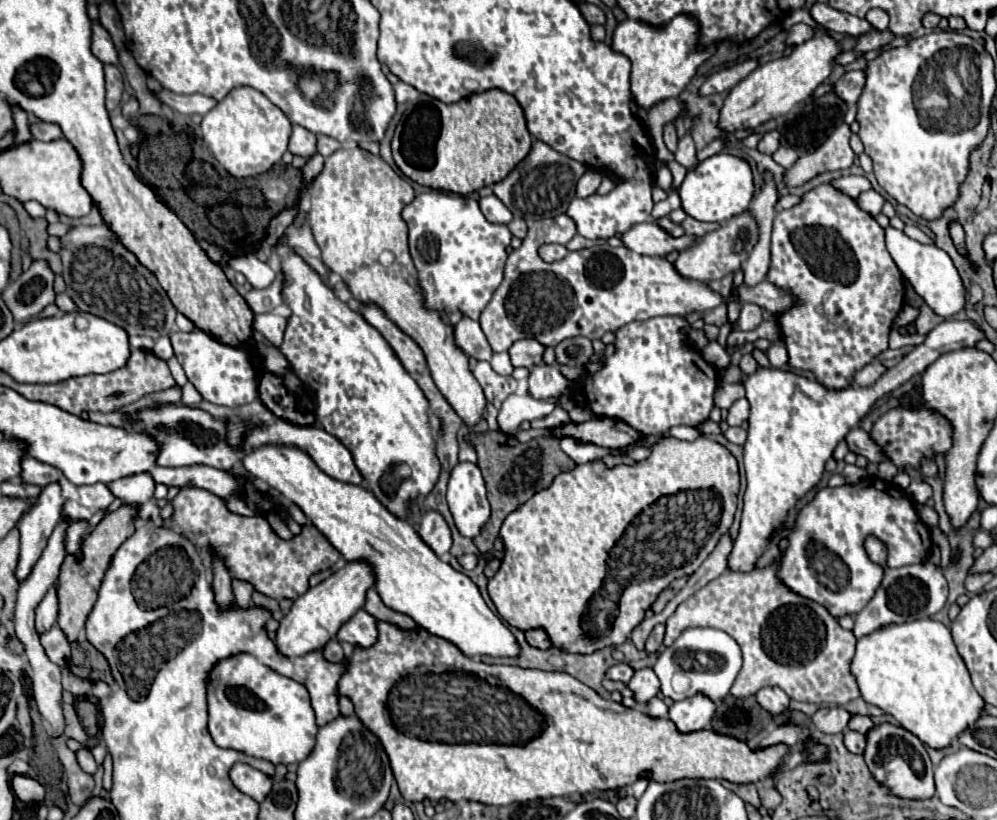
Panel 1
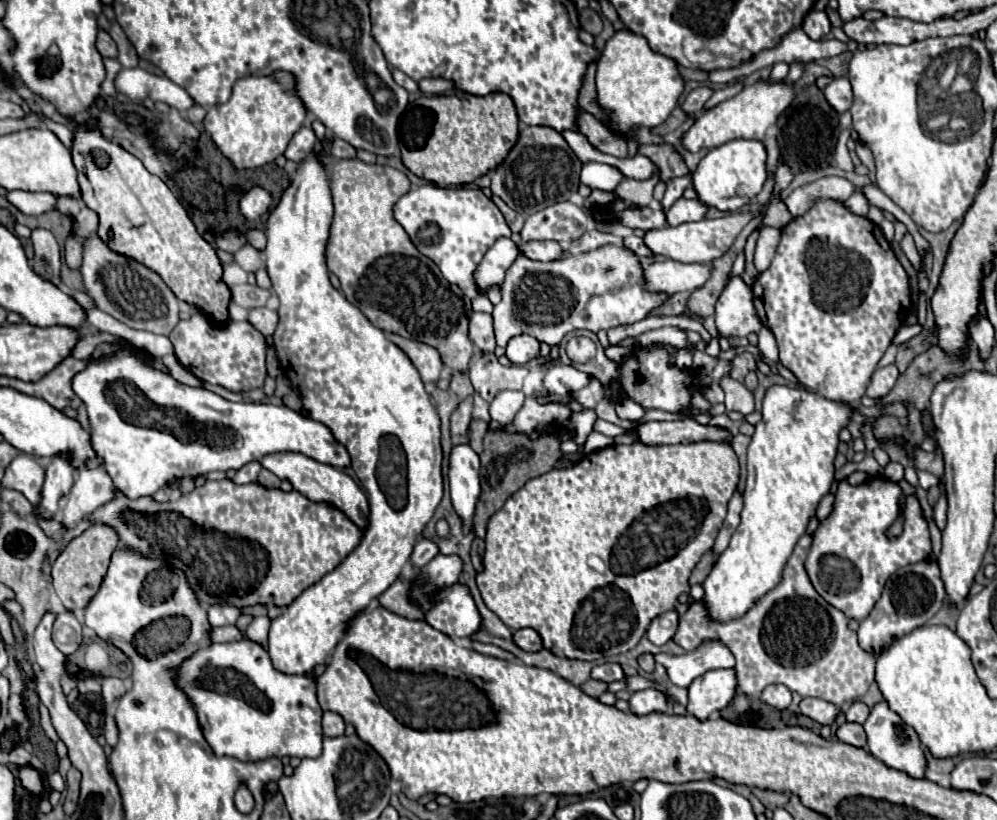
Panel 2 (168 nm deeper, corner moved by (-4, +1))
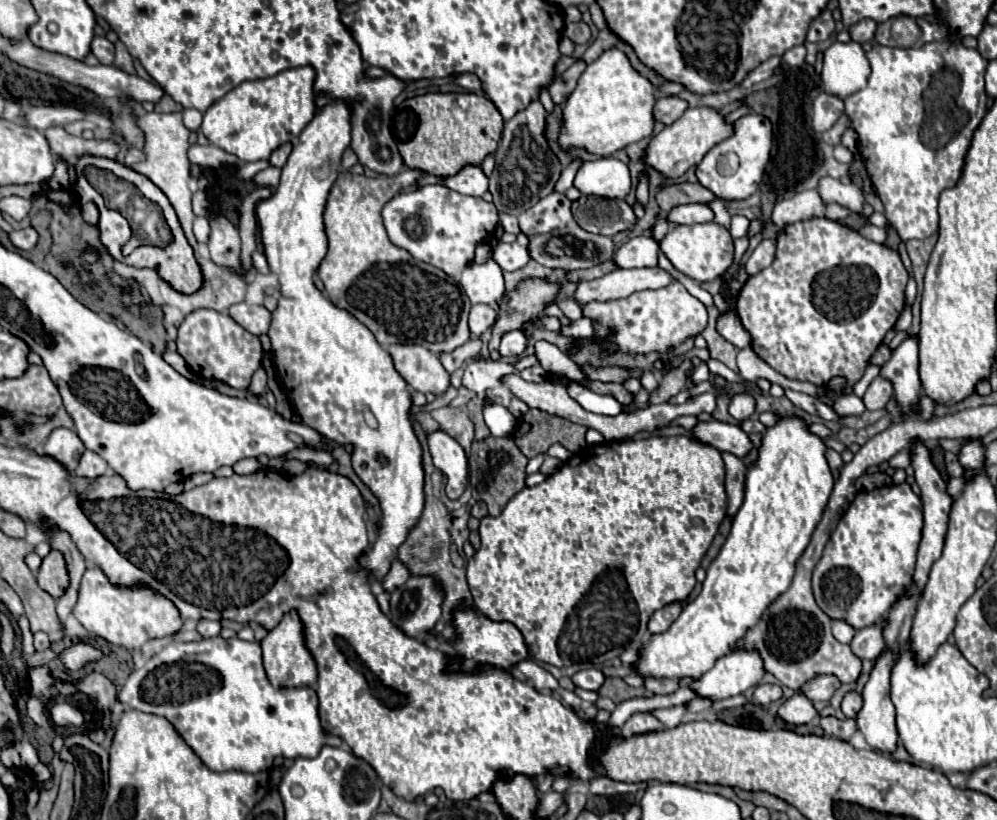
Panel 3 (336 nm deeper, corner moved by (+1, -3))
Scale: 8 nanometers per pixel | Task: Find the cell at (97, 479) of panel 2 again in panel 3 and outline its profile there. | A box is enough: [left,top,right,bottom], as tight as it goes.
[74,451,108,479]

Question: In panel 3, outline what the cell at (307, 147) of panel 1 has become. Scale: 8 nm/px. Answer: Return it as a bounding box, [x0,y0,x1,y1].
[270,143,292,167]

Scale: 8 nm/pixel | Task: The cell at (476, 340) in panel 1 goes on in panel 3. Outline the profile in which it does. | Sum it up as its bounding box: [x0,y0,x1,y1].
[468,305,498,337]

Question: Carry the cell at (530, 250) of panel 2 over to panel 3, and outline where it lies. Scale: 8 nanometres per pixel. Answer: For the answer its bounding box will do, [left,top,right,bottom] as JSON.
[494,235,530,271]

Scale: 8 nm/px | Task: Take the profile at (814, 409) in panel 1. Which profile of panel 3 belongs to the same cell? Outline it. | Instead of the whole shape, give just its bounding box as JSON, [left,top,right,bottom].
[632,417,832,679]

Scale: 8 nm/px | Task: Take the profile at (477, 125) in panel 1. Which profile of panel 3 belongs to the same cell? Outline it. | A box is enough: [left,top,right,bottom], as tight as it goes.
[392,93,504,177]

